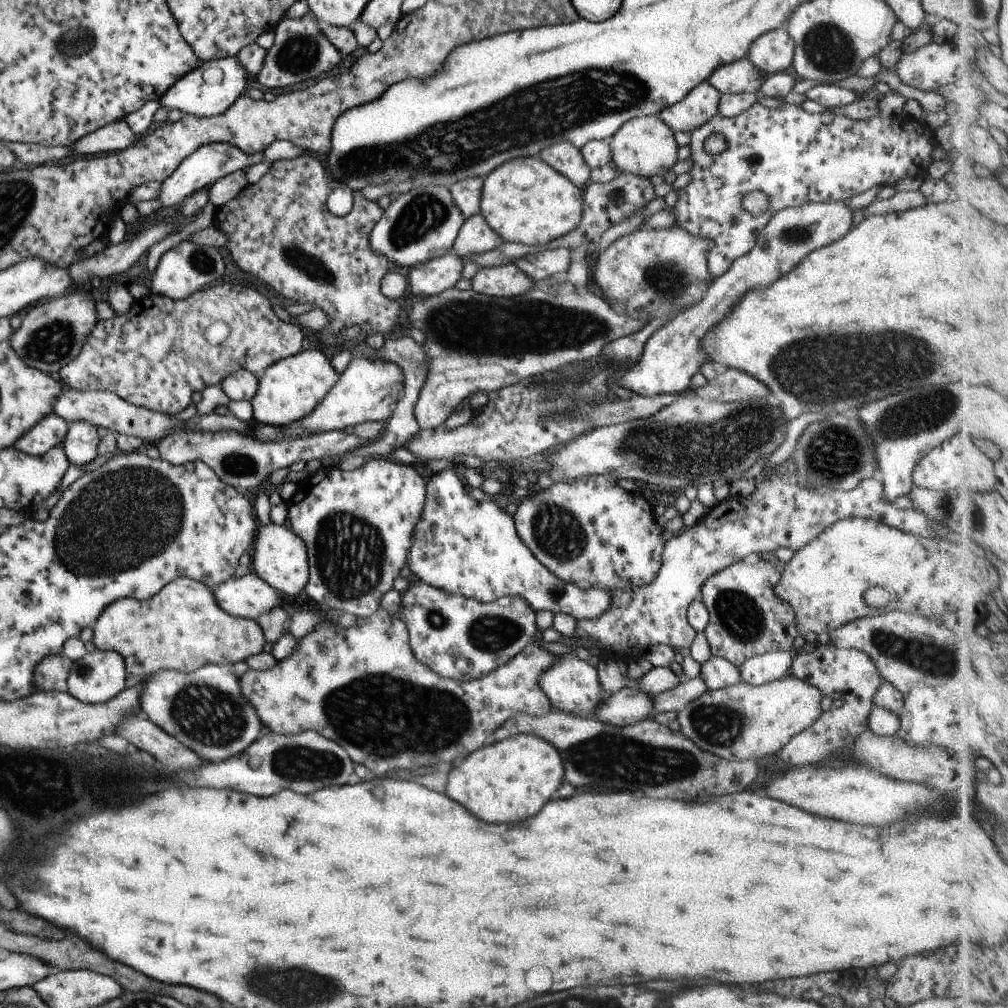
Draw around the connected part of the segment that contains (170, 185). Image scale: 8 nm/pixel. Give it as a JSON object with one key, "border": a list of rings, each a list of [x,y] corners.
{"border":[[[208,143],[197,148],[197,150],[189,154],[186,158],[183,158],[183,161],[179,162],[179,166],[173,170],[173,173],[159,182],[161,184],[159,186],[159,196],[153,198],[153,200],[157,200],[160,203],[159,208],[179,205],[182,200],[189,197],[193,192],[210,187],[219,178],[223,178],[223,176],[227,176],[227,174],[235,172],[235,170],[241,170],[243,166],[249,166],[249,164],[255,165],[261,161],[261,158],[258,156],[245,155],[241,150],[238,150],[231,144]]]}

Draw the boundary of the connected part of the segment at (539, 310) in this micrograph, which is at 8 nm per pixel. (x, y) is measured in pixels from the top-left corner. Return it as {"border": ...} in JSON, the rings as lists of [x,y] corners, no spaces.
{"border":[[[449,288],[440,294],[413,299],[406,308],[407,321],[414,332],[413,338],[419,342],[426,357],[427,371],[413,407],[413,416],[419,429],[433,429],[440,426],[461,407],[463,400],[474,393],[489,393],[501,388],[528,382],[547,374],[555,374],[559,369],[573,362],[590,362],[596,359],[601,348],[611,340],[629,336],[645,324],[641,320],[627,318],[615,310],[615,302],[597,294],[585,292],[559,292],[552,295],[546,290],[531,288],[521,296],[511,298],[491,297],[471,290]]]}

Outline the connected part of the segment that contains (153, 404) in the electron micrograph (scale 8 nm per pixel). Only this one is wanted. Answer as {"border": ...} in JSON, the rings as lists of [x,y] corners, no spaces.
{"border":[[[228,279],[203,287],[180,300],[149,293],[133,300],[130,310],[123,316],[97,321],[97,326],[84,339],[79,354],[58,371],[59,378],[74,390],[108,391],[133,406],[165,416],[177,414],[192,403],[193,392],[201,393],[205,386],[217,385],[237,370],[244,369],[259,377],[273,362],[299,352],[303,342],[300,327],[281,322],[269,305],[267,298],[259,292],[231,284]]]}

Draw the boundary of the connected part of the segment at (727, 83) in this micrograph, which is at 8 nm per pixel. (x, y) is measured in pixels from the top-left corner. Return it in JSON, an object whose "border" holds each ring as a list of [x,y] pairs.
{"border":[[[741,59],[733,64],[717,68],[705,82],[713,86],[720,95],[737,92],[753,93],[764,82],[762,75],[749,60]]]}

